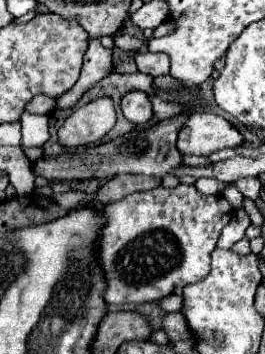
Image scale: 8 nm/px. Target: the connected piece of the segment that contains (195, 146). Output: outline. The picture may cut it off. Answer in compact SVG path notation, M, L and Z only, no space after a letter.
M190 113L184 127L178 133L176 147L180 153L210 155L224 147L236 147L242 143L238 129L216 113Z

